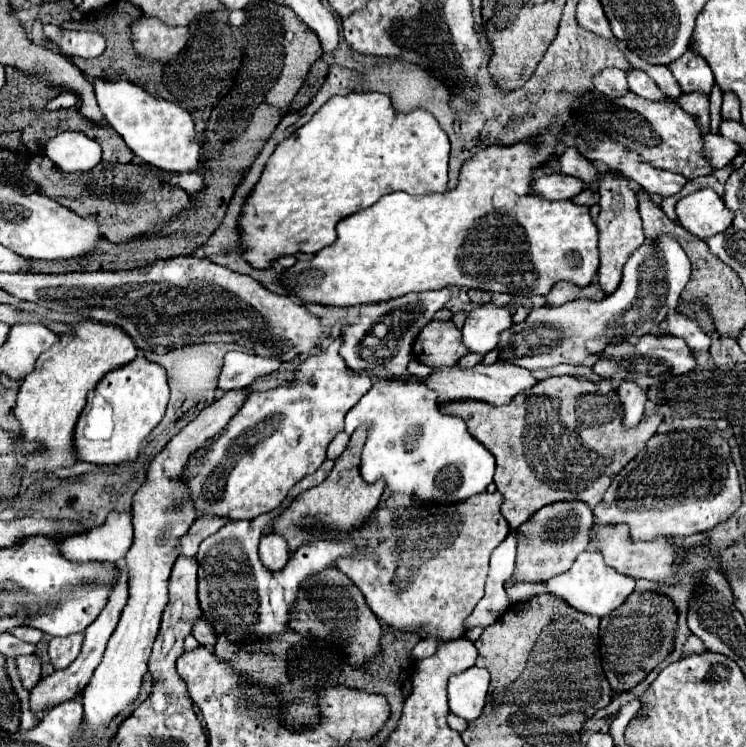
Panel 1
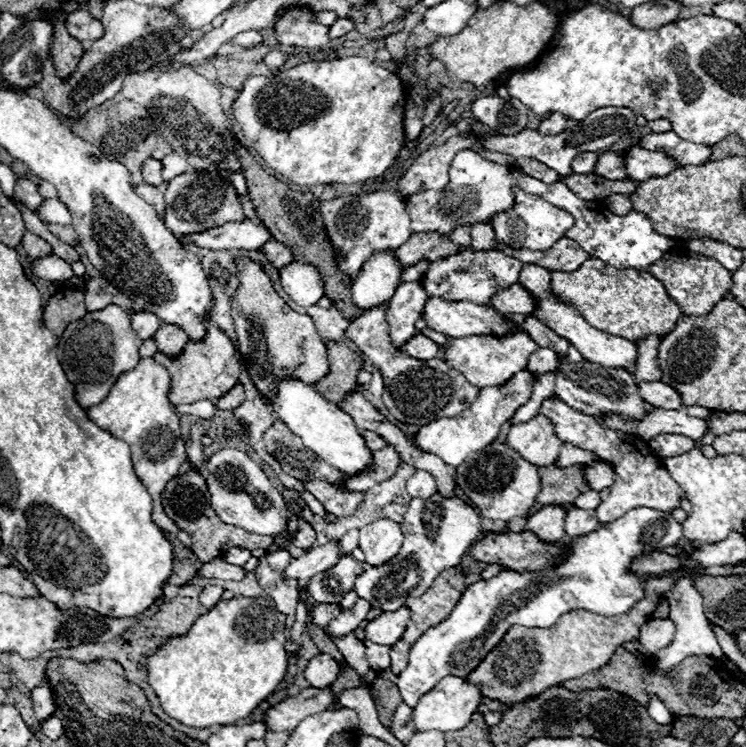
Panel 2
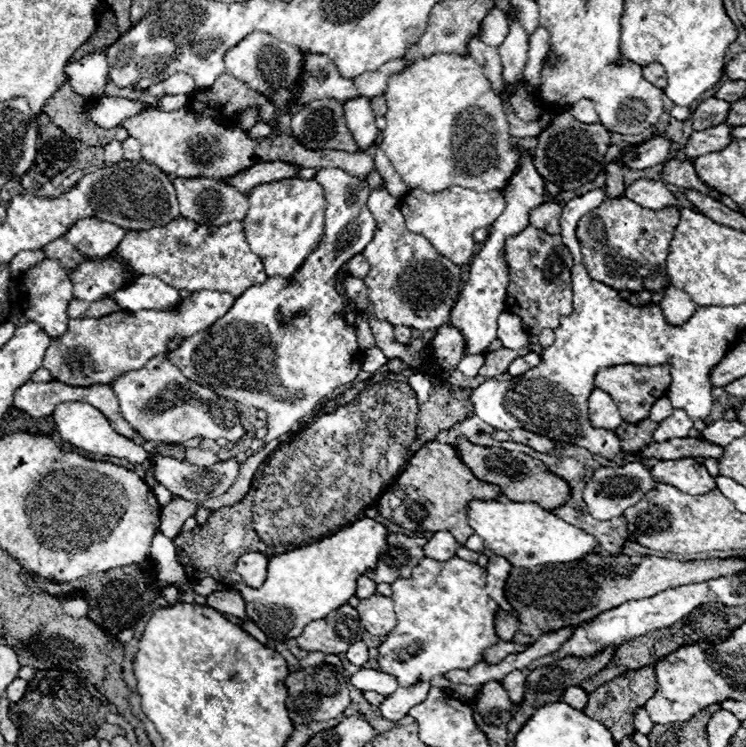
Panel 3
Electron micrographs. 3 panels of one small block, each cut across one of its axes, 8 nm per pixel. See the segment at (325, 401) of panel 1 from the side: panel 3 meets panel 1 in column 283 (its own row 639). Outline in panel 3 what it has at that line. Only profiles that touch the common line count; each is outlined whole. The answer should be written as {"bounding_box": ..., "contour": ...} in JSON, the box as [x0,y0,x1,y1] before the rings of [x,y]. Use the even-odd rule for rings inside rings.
{"bounding_box":[378,556,500,686],"contour":[[[452,556],[452,560],[444,564],[440,564],[438,560],[424,558],[416,568],[412,568],[410,578],[400,578],[392,582],[392,600],[398,624],[378,646],[380,670],[394,674],[400,686],[412,686],[416,682],[430,682],[434,676],[442,676],[448,670],[472,668],[482,662],[484,650],[500,642],[496,634],[496,614],[500,606],[486,596],[484,588],[486,568],[478,566],[476,562],[462,560],[458,556]]]}

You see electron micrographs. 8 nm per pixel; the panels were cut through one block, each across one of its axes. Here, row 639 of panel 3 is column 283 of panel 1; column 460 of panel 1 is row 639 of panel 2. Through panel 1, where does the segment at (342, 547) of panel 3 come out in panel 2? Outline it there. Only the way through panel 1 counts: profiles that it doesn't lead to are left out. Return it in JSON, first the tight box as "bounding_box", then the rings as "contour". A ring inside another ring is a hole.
{"bounding_box":[148,598,288,728],"contour":[[[232,598],[220,600],[208,614],[200,616],[184,636],[170,638],[148,660],[148,684],[160,700],[162,710],[192,728],[208,728],[214,724],[228,726],[248,718],[254,708],[264,702],[284,680],[288,656],[284,650],[286,616],[276,610],[266,598]]]}

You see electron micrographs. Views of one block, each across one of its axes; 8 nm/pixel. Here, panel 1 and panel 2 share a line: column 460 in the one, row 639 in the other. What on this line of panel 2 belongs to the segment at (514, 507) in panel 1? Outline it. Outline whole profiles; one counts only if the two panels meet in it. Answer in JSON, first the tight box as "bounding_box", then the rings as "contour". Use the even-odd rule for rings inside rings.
{"bounding_box":[390,568,466,674],"contour":[[[448,568],[444,570],[438,578],[436,578],[436,584],[432,584],[432,588],[428,588],[428,592],[424,592],[424,596],[420,598],[412,598],[412,600],[406,600],[406,608],[410,610],[410,620],[408,620],[408,628],[404,632],[404,636],[398,640],[398,644],[392,646],[390,650],[390,658],[392,658],[392,664],[390,664],[390,672],[392,674],[400,674],[406,666],[408,666],[408,652],[412,648],[412,644],[432,626],[440,624],[442,620],[448,618],[448,614],[452,612],[452,608],[458,604],[460,596],[466,592],[466,584],[464,584],[464,578],[466,574],[458,568]]]}

